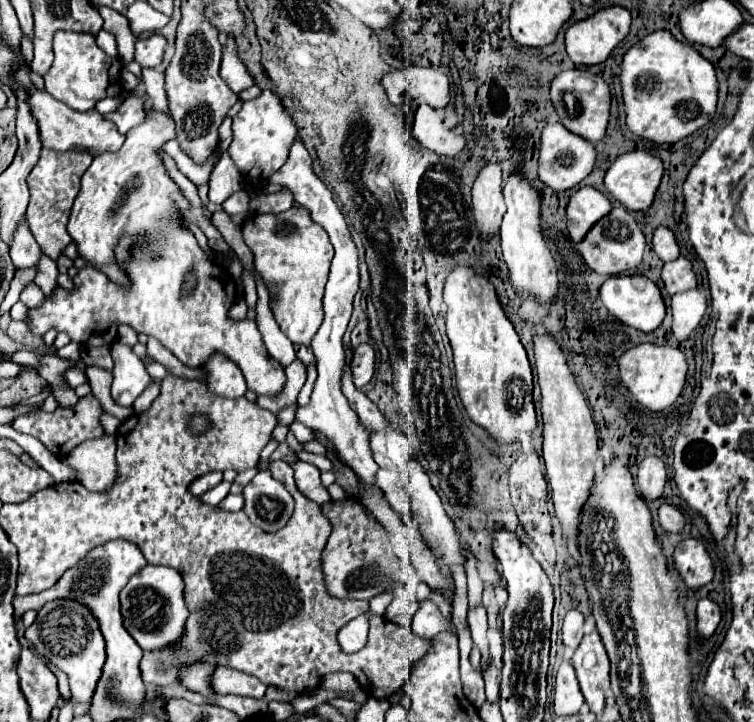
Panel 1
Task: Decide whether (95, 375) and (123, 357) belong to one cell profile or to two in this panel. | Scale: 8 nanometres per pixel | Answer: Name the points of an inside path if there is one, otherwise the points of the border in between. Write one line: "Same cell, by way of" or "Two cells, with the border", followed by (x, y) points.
Two cells, with the border (112, 372), (112, 399), (114, 399), (114, 401), (118, 405), (132, 408)

